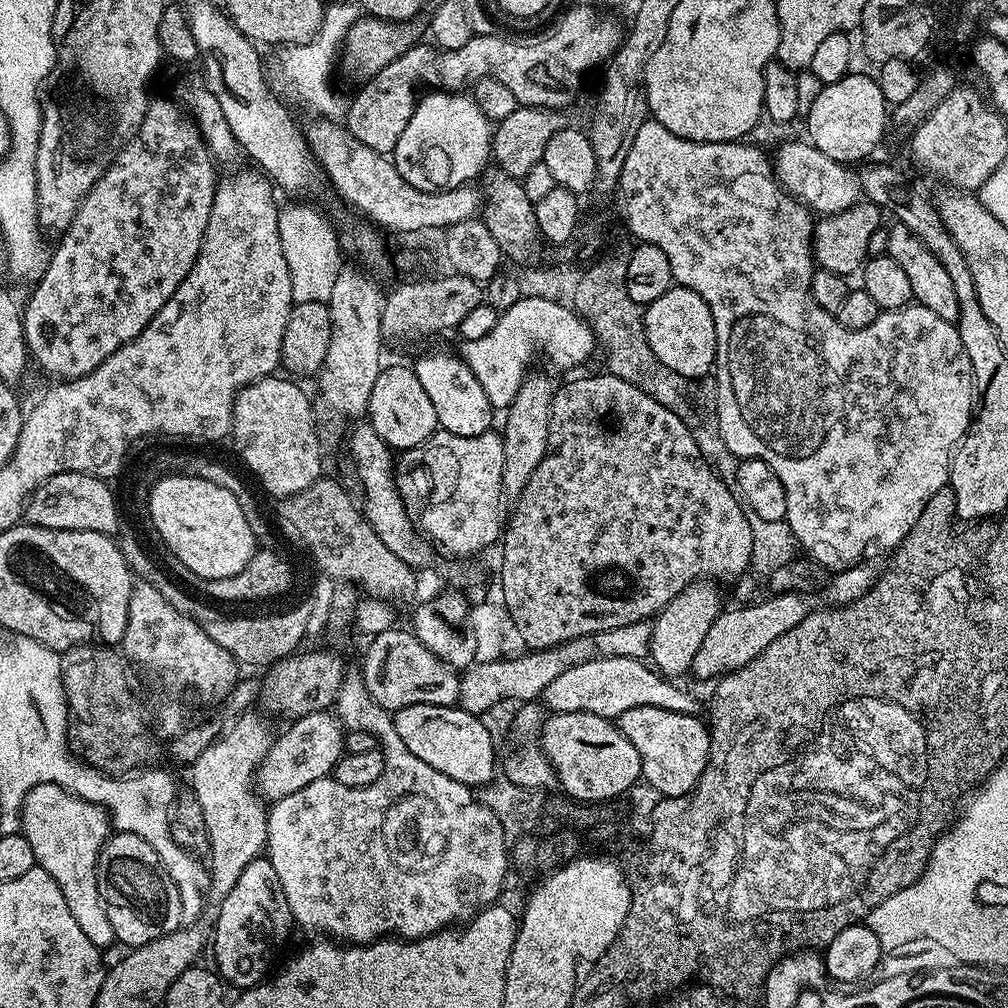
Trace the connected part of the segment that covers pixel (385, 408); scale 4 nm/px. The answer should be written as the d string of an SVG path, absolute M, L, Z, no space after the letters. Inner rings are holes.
M404 364L381 367L378 382L374 382L374 390L370 390L366 420L374 426L378 438L385 440L393 450L418 446L429 440L438 428L434 405L430 402L422 382L418 382L415 367L408 365L407 368Z

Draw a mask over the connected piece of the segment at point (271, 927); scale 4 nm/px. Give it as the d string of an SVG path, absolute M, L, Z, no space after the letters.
M266 858L255 860L242 870L214 922L214 966L220 978L238 990L261 983L269 975L270 963L289 938L292 928L292 911L273 864Z

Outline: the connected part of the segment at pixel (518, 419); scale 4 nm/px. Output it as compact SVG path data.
M535 372L525 376L518 394L514 394L514 402L510 402L503 413L502 486L508 498L518 497L526 490L526 482L530 482L530 474L538 470L538 462L542 462L550 438L550 406L558 384L546 373Z

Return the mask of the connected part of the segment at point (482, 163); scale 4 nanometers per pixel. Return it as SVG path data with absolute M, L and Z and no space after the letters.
M452 90L429 91L417 99L414 114L410 122L406 122L406 130L402 130L402 138L398 138L390 159L396 165L398 174L402 174L402 178L406 178L406 182L418 190L445 192L447 188L459 188L461 184L475 181L476 174L478 176L489 167L490 122L486 114L478 110L471 95L457 94Z

